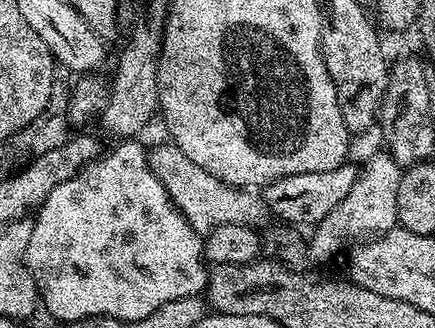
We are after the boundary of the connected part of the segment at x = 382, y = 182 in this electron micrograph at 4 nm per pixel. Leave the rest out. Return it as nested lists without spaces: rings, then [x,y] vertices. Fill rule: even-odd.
[[[376,153],[365,160],[344,201],[313,228],[308,243],[316,243],[316,251],[309,251],[309,256],[319,264],[327,264],[324,255],[329,255],[331,260],[335,260],[348,241],[352,243],[375,237],[397,226],[398,190],[403,172],[400,164],[394,162],[392,156],[387,153]]]

